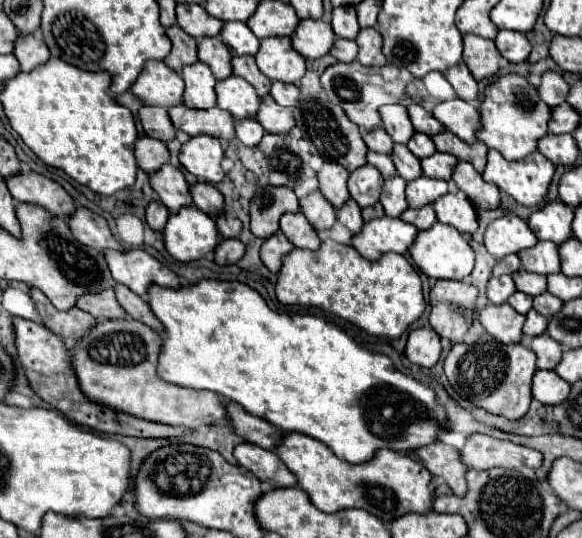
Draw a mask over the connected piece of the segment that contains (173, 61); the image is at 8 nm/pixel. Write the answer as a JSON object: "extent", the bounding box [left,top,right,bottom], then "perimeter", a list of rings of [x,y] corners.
{"extent":[163,25,197,71],"perimeter":[[[173,25],[167,29],[167,37],[171,39],[173,45],[171,53],[163,59],[167,67],[171,67],[173,71],[181,71],[181,67],[197,61],[197,43],[191,35],[187,35],[181,27]]]}

